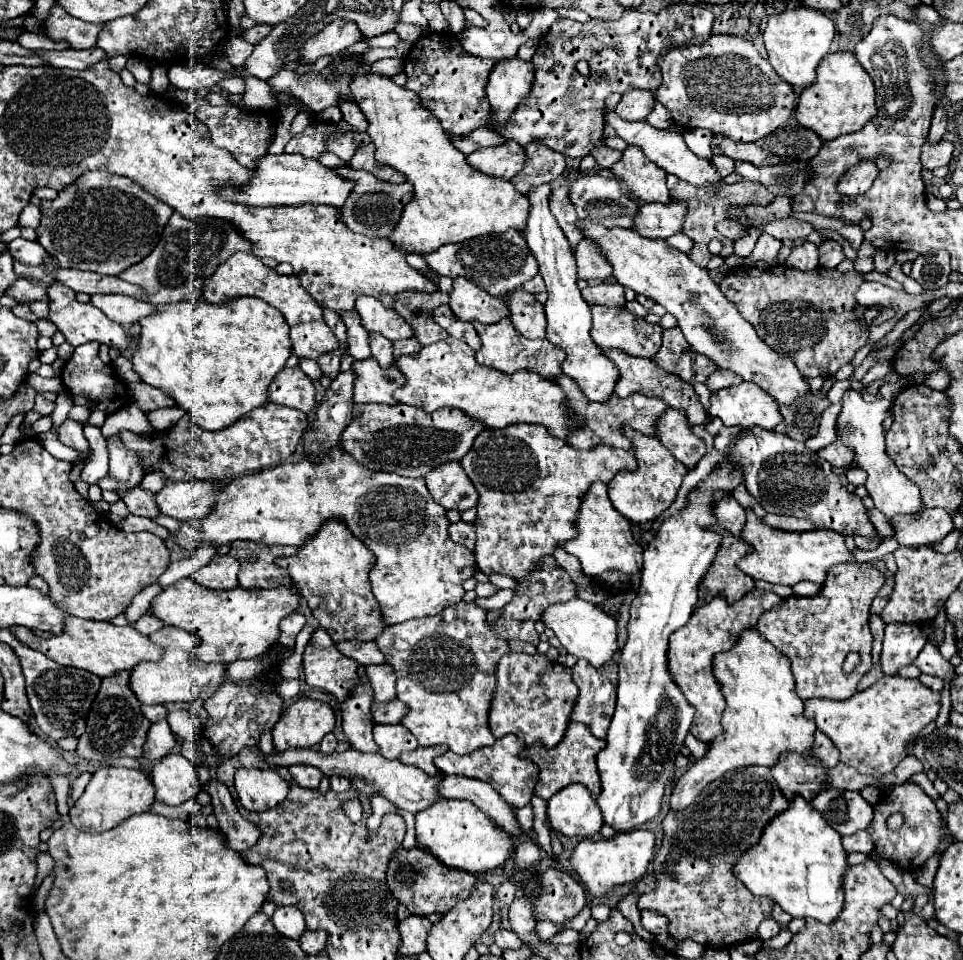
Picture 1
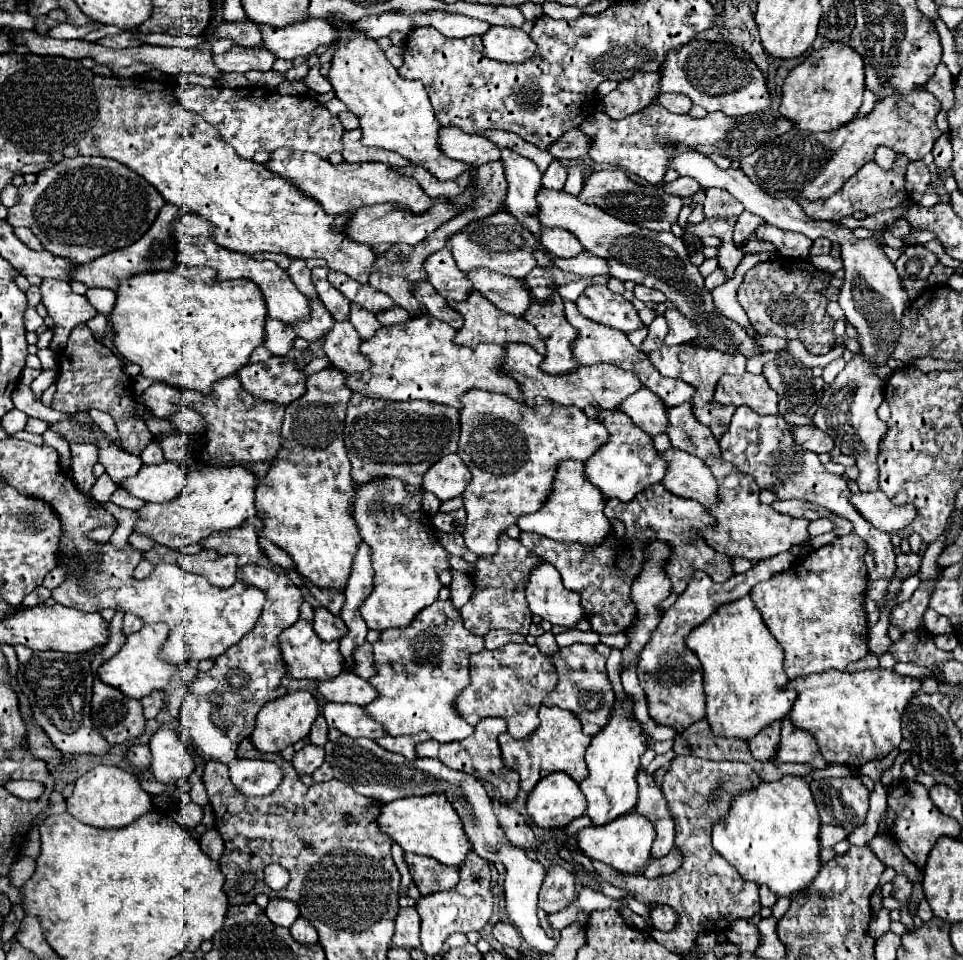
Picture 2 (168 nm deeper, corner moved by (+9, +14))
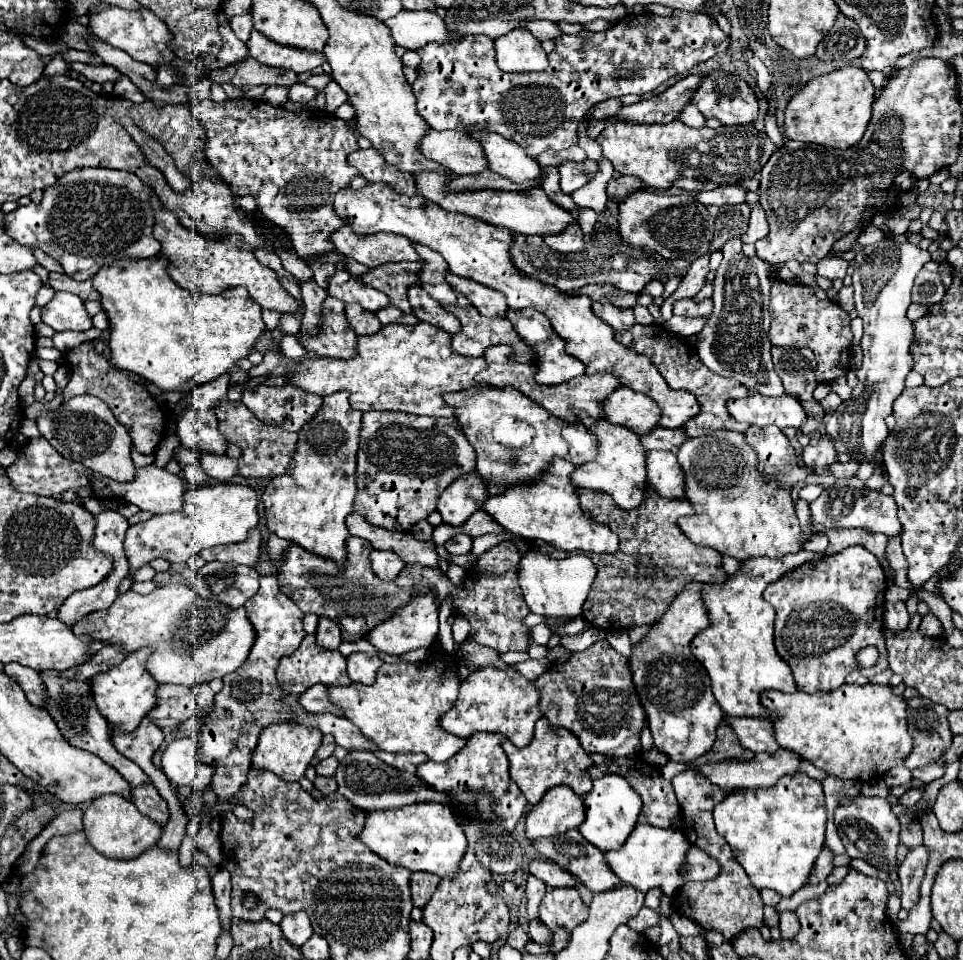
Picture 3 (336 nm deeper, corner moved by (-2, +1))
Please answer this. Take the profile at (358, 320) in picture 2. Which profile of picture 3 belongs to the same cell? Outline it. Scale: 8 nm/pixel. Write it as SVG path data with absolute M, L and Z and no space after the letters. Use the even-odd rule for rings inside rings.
M347 304L345 306L345 314L347 314L347 320L351 324L351 328L359 334L359 336L365 336L365 334L375 334L379 332L381 324L377 320L377 316L369 310L363 310L359 304Z

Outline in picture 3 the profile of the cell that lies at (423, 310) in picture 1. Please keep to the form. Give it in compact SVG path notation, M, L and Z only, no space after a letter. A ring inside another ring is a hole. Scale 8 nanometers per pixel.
M389 262L377 268L371 268L367 274L361 276L361 280L375 290L381 290L389 296L391 304L403 310L405 314L411 314L411 306L407 300L407 290L413 284L419 284L419 278L415 276L419 272L419 266L415 262Z

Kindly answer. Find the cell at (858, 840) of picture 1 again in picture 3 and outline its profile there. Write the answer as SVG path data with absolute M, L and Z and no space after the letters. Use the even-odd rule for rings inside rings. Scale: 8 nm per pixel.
M823 850L815 862L815 870L811 870L811 882L807 884L819 884L821 880L825 880L829 876L829 872L833 870L833 852L831 850Z

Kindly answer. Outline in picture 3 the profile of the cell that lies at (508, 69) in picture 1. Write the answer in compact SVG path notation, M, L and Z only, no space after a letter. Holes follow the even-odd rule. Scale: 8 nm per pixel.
M515 28L495 40L497 64L505 72L541 72L547 68L547 54L529 30Z

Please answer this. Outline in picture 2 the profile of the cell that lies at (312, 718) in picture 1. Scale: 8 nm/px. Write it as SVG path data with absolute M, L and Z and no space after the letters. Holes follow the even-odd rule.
M310 691L286 693L284 697L278 697L260 709L256 717L256 727L250 739L256 745L256 749L264 753L278 753L284 747L304 739L310 733L310 727L316 721L316 717L318 717L318 701Z

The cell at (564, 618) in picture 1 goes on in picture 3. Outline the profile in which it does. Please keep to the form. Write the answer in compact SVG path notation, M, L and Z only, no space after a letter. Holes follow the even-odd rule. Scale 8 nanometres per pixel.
M529 550L521 556L517 564L517 576L523 598L531 608L531 612L541 616L561 616L561 618L579 616L583 612L583 604L587 600L587 592L593 584L595 574L597 568L585 554L573 554L563 560L553 560L545 554Z

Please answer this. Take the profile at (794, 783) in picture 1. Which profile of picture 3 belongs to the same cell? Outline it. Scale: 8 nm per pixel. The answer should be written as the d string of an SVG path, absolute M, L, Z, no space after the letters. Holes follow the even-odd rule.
M723 716L723 720L729 722L733 732L737 734L739 742L749 748L751 752L777 752L779 744L773 738L773 726L765 718L735 718L735 716Z

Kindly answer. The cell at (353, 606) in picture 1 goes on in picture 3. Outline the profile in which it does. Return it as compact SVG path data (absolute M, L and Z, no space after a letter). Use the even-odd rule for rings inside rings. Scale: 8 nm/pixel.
M335 392L325 396L315 418L299 432L297 452L289 470L283 476L273 478L261 496L269 532L293 540L307 552L331 558L339 566L343 566L347 556L345 540L349 538L349 530L345 518L353 512L357 494L355 468L359 430L361 414L349 406L349 394Z

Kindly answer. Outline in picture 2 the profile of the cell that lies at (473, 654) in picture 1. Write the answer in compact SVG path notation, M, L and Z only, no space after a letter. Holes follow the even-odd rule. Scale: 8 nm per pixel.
M438 599L428 609L422 609L420 615L412 619L412 625L406 625L406 629L384 629L384 633L380 633L380 639L374 643L374 665L378 673L370 679L380 695L376 701L372 701L372 705L366 707L366 713L380 721L394 737L414 735L422 731L440 743L452 743L470 737L474 733L474 727L456 713L456 697L462 693L462 689L468 687L470 655L480 651L484 651L482 637L476 637L464 629L464 619L450 599Z

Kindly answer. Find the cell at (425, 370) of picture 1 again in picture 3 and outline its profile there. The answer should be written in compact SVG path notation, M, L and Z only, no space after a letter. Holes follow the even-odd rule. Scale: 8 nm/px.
M417 322L413 326L405 324L387 324L381 326L377 334L371 336L359 336L357 338L357 356L351 360L341 358L305 358L297 362L287 372L287 384L297 386L301 390L309 390L311 394L327 396L333 392L347 390L351 392L351 408L359 412L369 410L395 410L395 412L407 412L417 416L433 416L443 418L451 416L451 406L443 402L443 394L447 392L459 392L467 390L473 384L473 378L477 372L481 372L487 362L485 358L465 358L451 350L451 334L445 330L439 330L435 326L429 326L427 322Z

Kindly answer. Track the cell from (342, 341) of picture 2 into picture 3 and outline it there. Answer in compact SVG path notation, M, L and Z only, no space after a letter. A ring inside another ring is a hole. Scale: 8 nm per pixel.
M327 296L323 300L323 330L315 338L303 338L301 334L297 334L297 338L299 338L299 342L303 344L303 348L307 352L313 352L317 356L329 356L329 358L353 358L355 356L357 334L347 324L345 304L339 302L337 298L331 298L331 296Z

